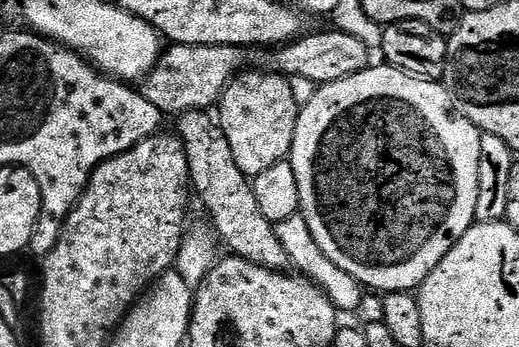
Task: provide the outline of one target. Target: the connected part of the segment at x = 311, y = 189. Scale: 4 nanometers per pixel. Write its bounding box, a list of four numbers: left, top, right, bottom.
[290,65,484,293]

